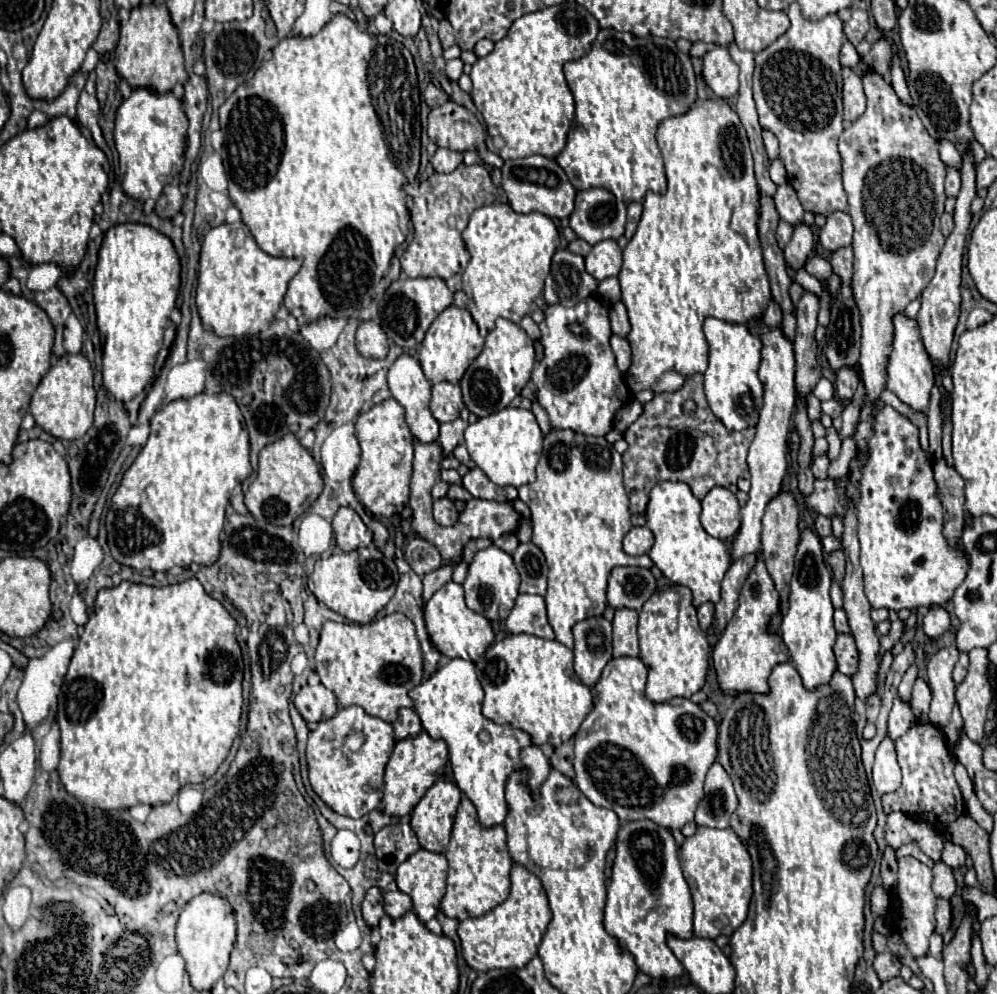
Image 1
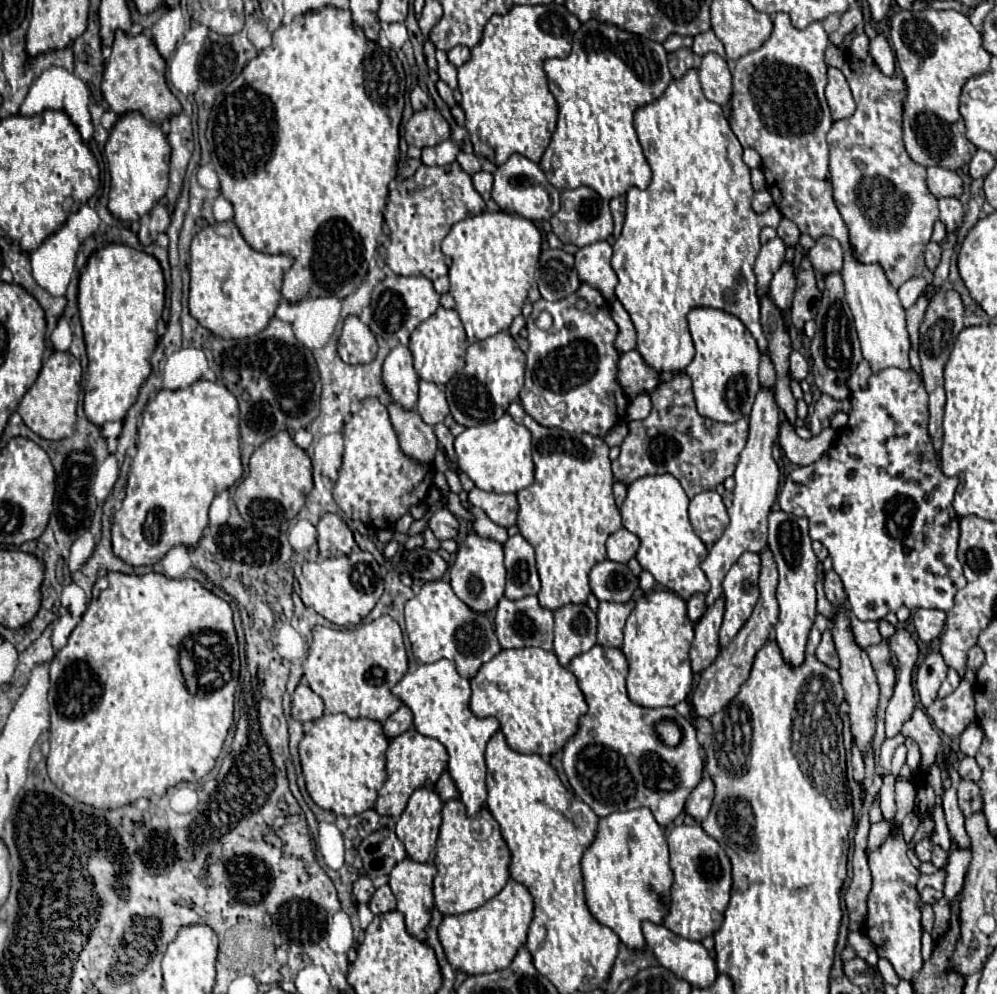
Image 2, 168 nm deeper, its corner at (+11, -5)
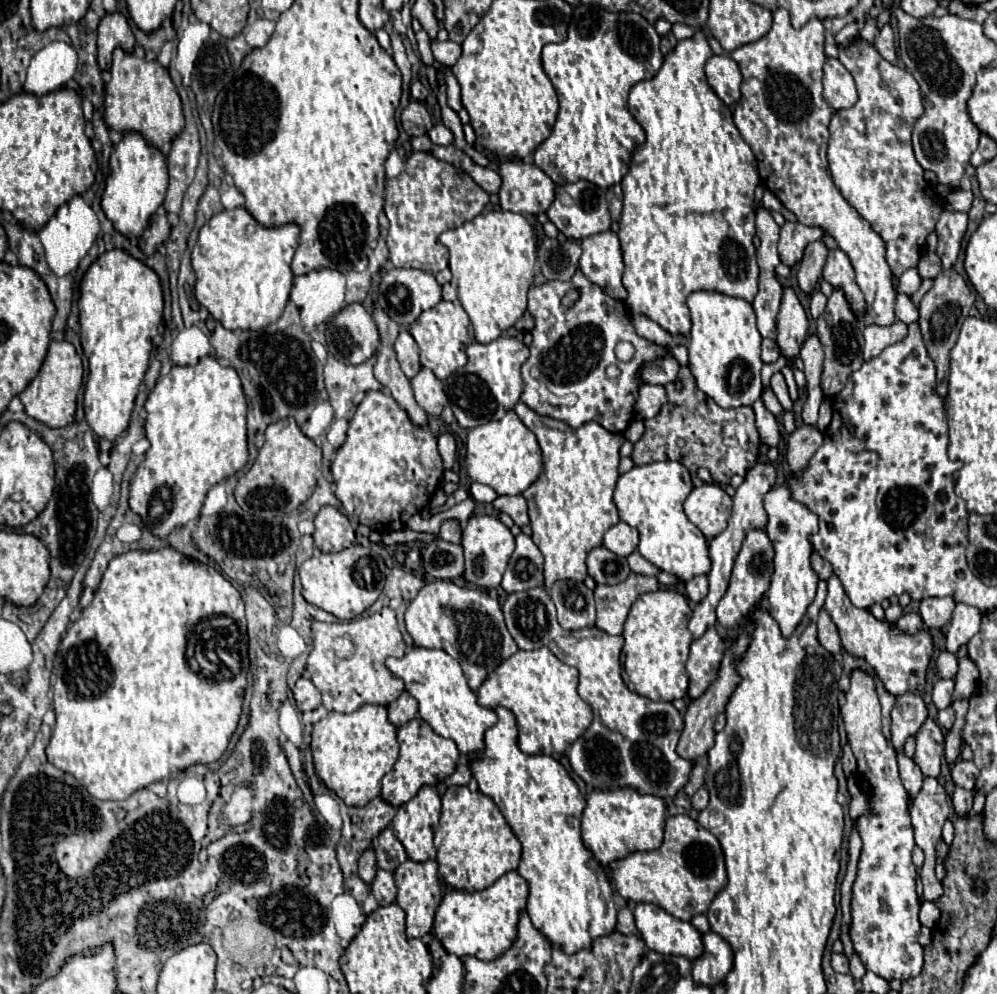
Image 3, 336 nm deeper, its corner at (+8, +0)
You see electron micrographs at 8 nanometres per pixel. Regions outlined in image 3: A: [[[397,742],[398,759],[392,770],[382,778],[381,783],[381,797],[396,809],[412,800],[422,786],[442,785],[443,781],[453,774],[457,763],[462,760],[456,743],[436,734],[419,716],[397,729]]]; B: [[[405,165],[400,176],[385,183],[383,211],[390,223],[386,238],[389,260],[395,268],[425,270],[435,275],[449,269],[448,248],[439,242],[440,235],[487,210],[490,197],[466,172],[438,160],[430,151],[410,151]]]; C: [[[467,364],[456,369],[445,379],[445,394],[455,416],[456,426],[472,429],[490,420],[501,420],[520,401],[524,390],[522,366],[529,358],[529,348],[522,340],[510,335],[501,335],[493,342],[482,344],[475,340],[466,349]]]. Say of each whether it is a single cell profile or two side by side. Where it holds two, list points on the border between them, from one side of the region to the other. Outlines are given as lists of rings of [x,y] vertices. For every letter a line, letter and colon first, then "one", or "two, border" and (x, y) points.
A: one
B: one
C: one

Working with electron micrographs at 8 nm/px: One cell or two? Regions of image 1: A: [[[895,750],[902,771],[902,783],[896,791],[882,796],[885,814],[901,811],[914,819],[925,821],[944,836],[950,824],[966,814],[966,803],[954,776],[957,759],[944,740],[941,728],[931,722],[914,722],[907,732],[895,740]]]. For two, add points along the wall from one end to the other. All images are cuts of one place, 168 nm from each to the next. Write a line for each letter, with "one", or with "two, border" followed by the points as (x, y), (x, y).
A: one

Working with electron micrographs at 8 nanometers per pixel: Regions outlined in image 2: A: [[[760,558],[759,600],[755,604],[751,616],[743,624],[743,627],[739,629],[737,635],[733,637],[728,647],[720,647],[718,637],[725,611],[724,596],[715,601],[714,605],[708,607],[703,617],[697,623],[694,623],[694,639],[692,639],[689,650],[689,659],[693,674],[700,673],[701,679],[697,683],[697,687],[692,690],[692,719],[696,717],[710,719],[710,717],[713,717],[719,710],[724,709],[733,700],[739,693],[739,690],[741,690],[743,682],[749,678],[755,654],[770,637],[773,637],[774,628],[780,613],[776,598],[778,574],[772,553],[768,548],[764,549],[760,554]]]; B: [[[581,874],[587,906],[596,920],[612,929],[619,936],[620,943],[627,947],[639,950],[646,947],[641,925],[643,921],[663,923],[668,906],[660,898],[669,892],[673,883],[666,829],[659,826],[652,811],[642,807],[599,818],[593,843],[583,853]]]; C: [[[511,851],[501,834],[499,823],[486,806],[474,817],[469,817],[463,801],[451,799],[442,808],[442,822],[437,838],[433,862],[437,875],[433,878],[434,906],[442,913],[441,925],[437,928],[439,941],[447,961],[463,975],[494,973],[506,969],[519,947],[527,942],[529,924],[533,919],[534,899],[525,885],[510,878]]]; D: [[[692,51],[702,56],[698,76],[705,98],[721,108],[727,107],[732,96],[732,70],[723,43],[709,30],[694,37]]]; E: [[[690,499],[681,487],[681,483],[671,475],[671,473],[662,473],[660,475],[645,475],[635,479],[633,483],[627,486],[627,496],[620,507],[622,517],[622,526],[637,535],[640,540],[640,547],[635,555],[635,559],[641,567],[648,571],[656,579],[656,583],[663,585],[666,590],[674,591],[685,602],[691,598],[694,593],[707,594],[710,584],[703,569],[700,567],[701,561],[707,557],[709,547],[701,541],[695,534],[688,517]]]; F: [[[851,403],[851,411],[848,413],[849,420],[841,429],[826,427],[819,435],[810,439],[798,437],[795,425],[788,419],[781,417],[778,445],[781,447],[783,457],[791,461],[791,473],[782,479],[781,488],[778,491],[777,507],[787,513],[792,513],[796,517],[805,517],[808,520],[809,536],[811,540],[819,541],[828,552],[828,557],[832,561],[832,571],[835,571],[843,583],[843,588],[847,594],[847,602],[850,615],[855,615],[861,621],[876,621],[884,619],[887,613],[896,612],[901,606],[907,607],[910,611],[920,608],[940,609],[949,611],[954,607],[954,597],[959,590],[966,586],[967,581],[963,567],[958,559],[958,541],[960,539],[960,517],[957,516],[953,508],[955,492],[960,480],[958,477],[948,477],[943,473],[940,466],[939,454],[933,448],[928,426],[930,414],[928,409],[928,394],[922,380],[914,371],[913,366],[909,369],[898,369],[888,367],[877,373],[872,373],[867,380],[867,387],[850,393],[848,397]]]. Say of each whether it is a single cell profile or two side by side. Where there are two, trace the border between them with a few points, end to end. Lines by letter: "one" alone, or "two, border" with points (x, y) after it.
A: two, border (722, 648), (712, 663), (700, 673)
B: one
C: two, border (509, 877), (505, 884), (491, 898), (477, 908), (443, 916)
D: two, border (702, 56), (709, 50), (717, 52), (725, 58)
E: one
F: two, border (836, 430), (834, 432), (834, 439), (821, 456), (809, 464), (793, 466)

